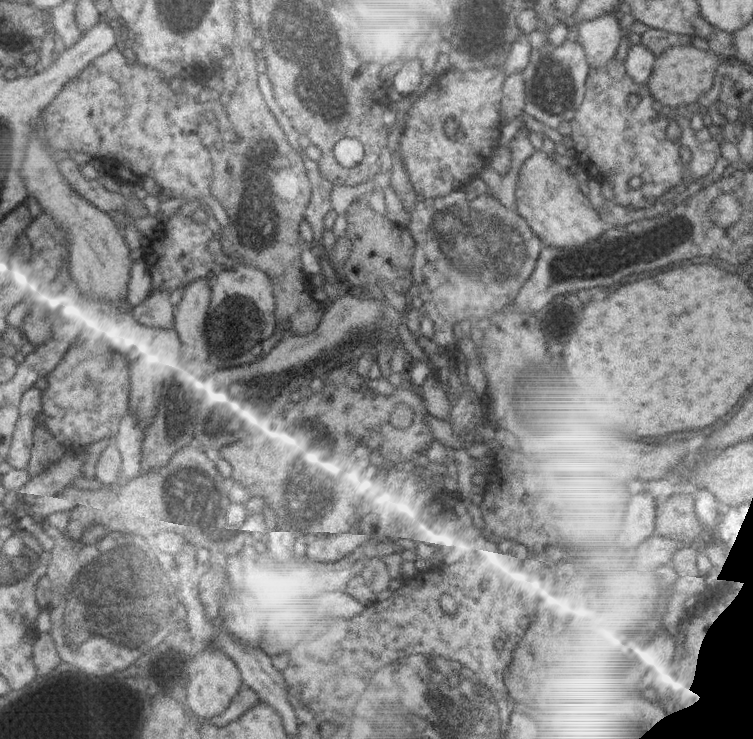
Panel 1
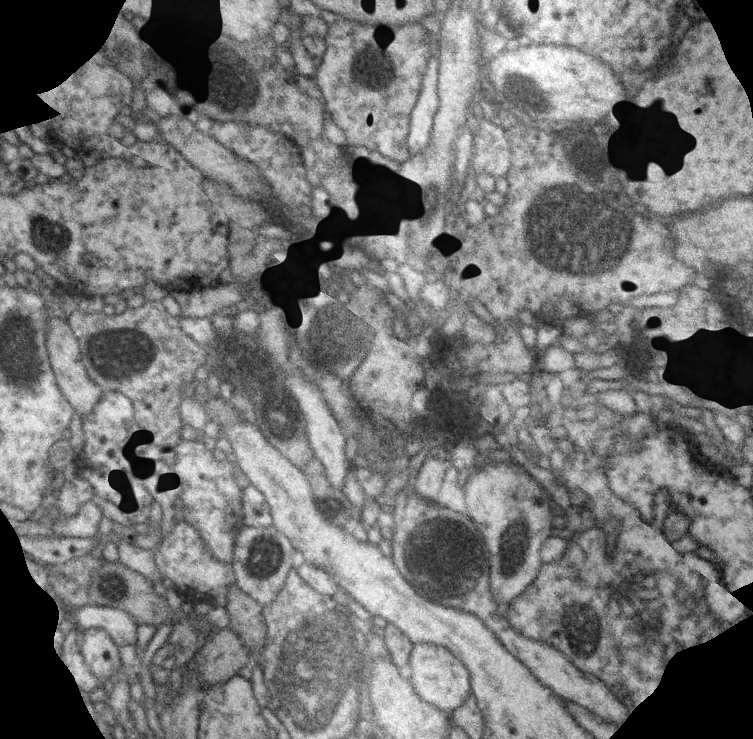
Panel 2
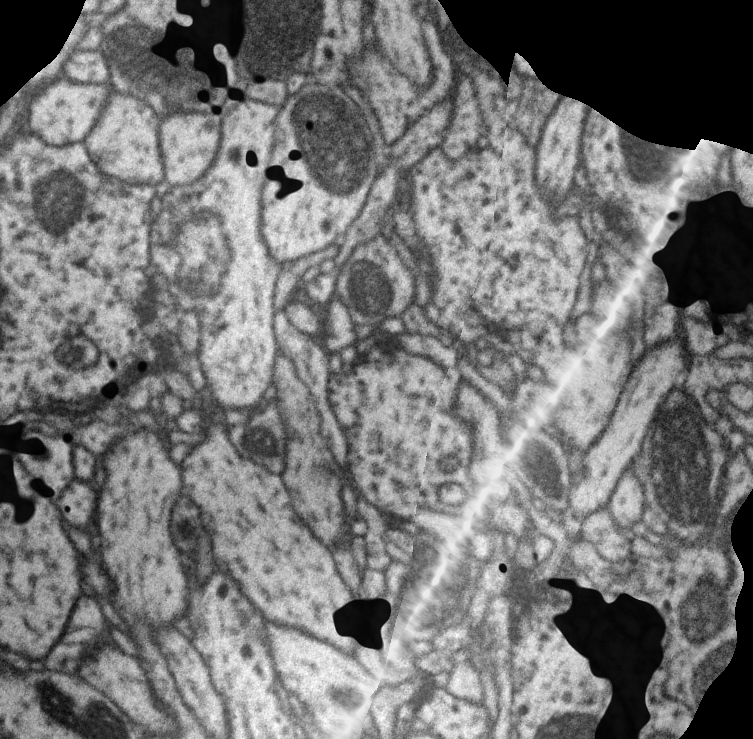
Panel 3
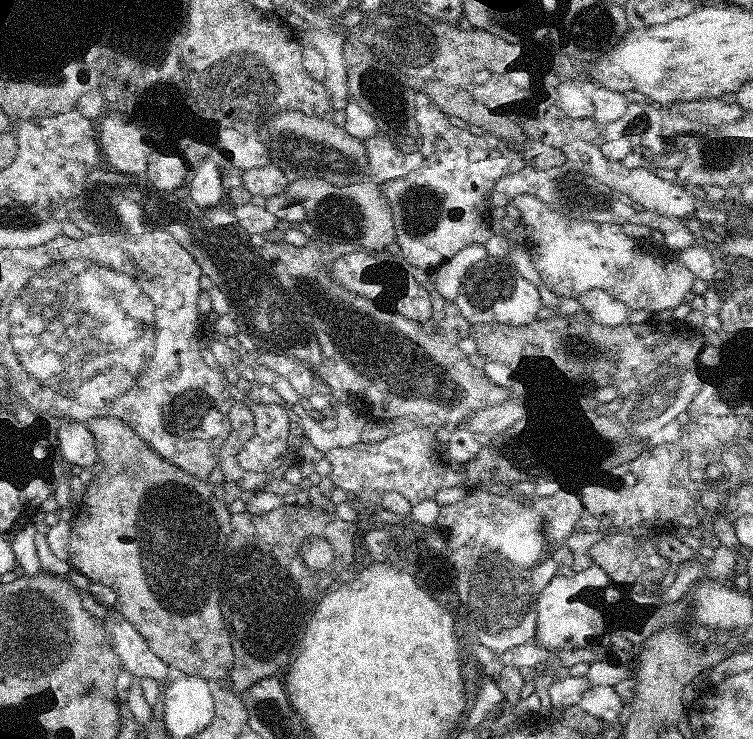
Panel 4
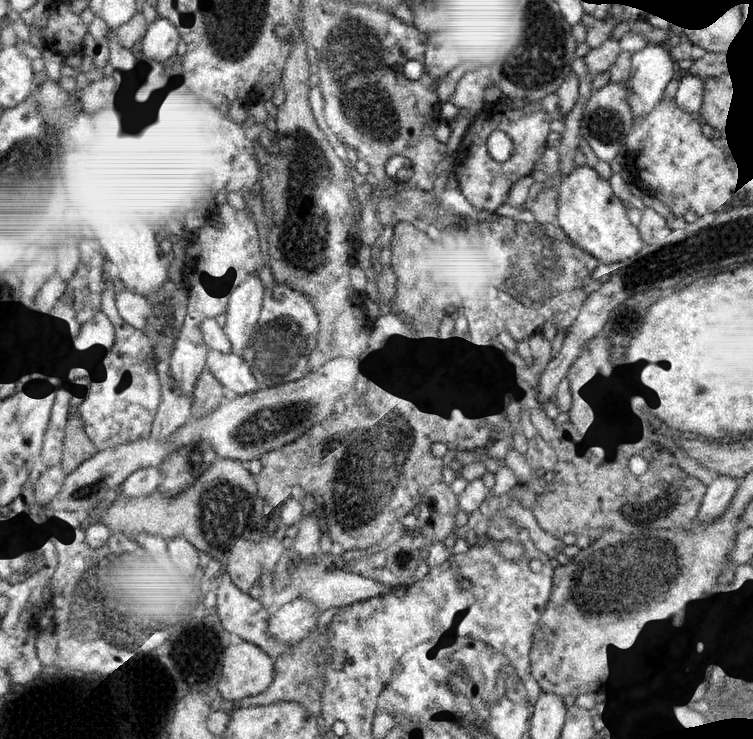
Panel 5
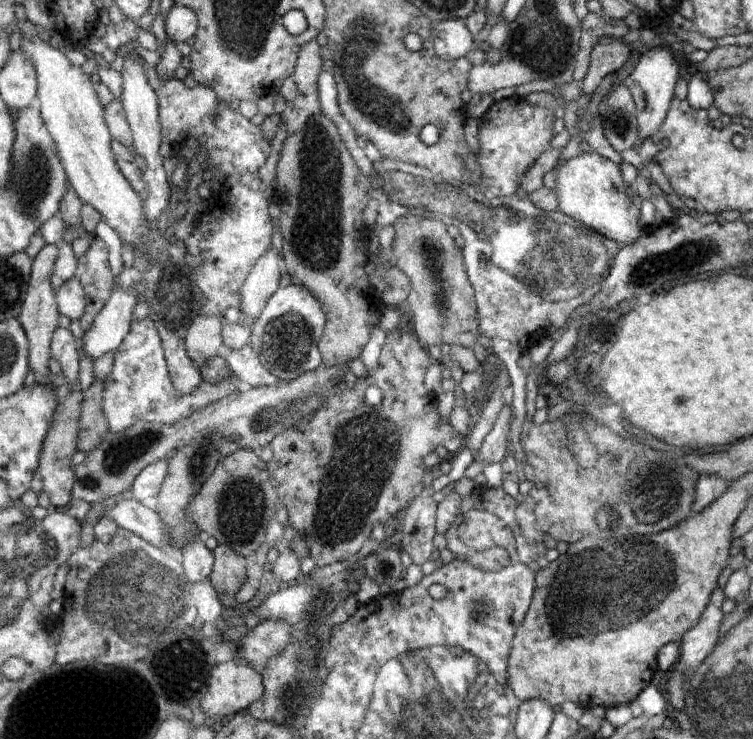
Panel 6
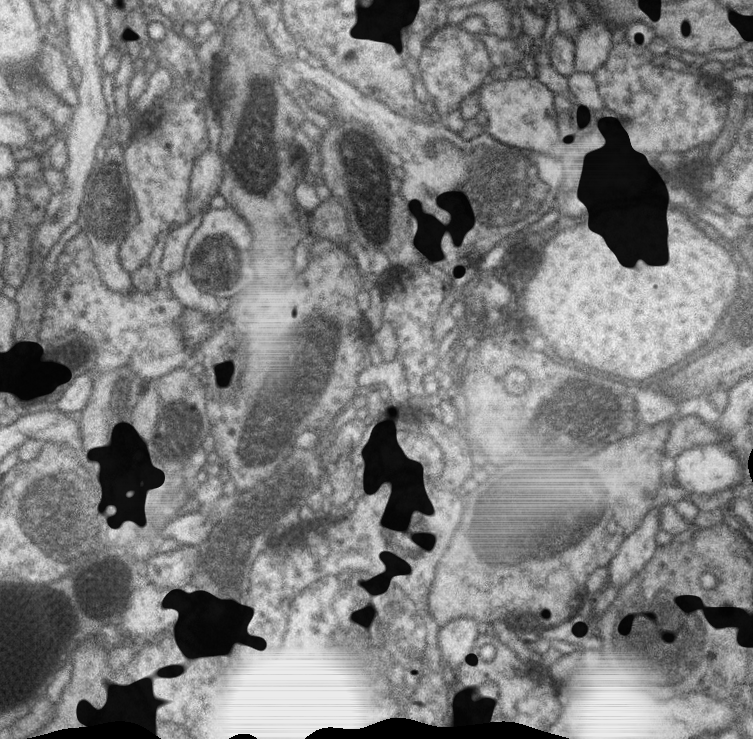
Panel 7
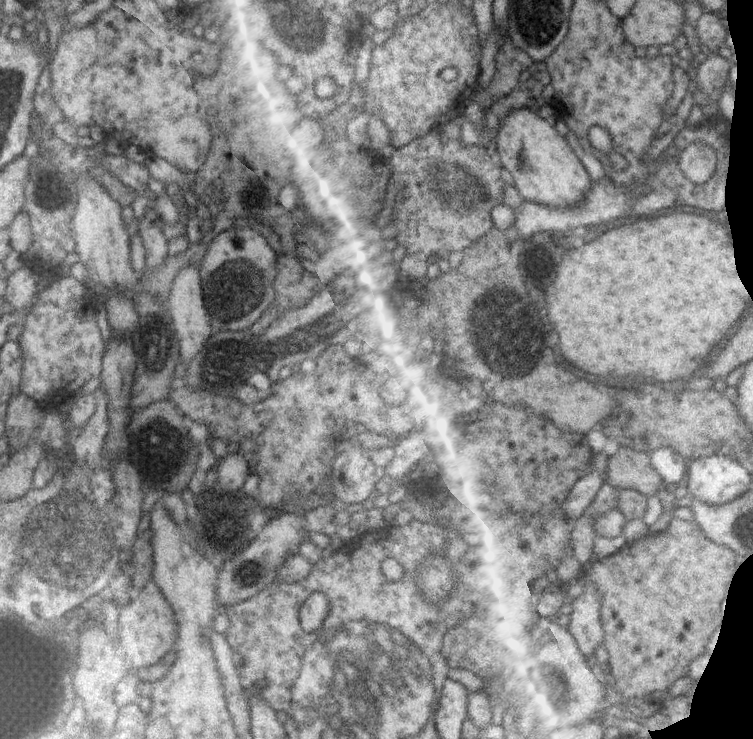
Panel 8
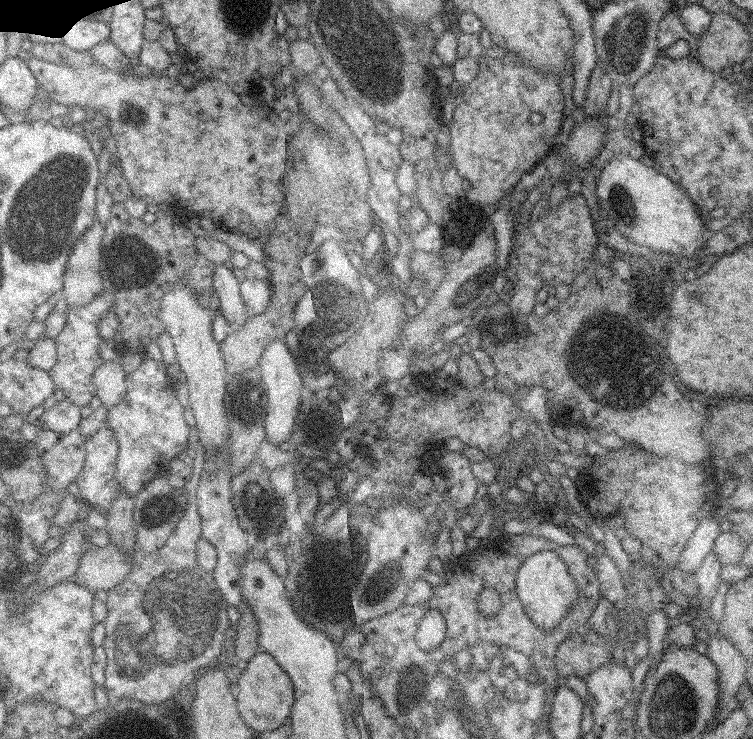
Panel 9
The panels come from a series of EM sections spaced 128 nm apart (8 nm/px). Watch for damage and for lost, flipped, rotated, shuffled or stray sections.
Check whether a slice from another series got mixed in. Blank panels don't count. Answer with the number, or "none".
3

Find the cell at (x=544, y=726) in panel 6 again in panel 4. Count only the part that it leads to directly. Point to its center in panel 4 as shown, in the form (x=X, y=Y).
(x=76, y=446)

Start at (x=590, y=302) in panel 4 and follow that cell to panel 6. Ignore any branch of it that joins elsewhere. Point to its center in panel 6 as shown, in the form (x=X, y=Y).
(x=259, y=288)

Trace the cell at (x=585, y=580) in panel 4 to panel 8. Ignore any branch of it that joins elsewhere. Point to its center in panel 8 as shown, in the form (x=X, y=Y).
(x=545, y=168)

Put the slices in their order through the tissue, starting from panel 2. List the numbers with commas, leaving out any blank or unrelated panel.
2, 9, 8, 1, 5, 6, 7, 4

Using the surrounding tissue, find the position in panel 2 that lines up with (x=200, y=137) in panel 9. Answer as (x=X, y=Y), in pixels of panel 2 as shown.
(x=118, y=219)

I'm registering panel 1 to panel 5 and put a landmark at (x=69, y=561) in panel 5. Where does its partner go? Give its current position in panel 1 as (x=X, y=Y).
(x=64, y=561)

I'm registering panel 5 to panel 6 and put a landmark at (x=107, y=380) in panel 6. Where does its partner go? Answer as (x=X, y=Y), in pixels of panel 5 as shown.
(x=93, y=391)

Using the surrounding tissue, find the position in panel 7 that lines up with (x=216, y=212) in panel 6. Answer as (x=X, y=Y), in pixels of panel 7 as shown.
(x=156, y=128)

